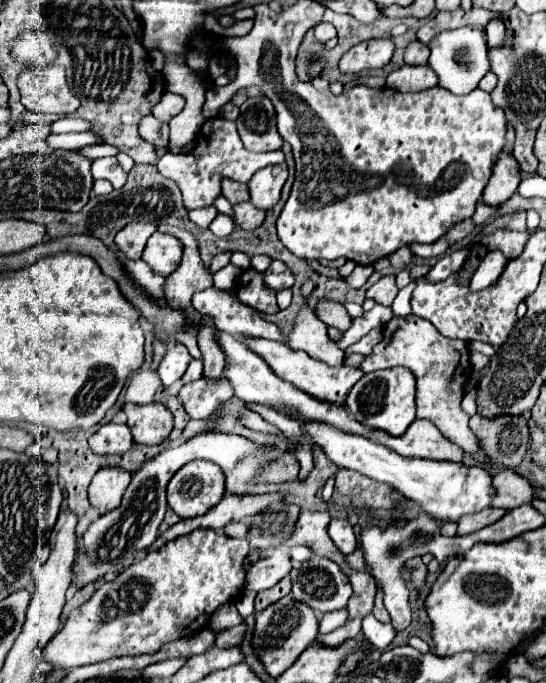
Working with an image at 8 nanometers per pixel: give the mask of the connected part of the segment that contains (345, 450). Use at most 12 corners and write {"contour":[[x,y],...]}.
{"contour":[[303,423],[337,467],[389,483],[437,521],[483,511],[481,467],[403,457],[361,435]]}

